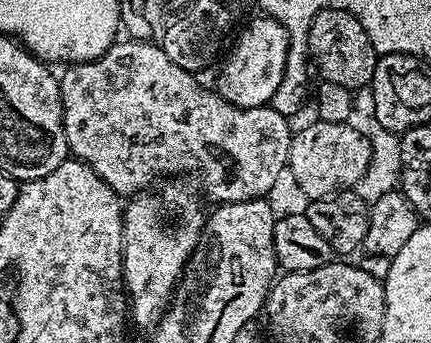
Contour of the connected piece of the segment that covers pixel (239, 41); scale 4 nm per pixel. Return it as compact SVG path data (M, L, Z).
M265 16L251 17L245 29L234 39L230 53L226 55L217 71L219 74L216 93L240 108L267 105L272 100L276 88L280 88L289 47L288 32L277 20Z

